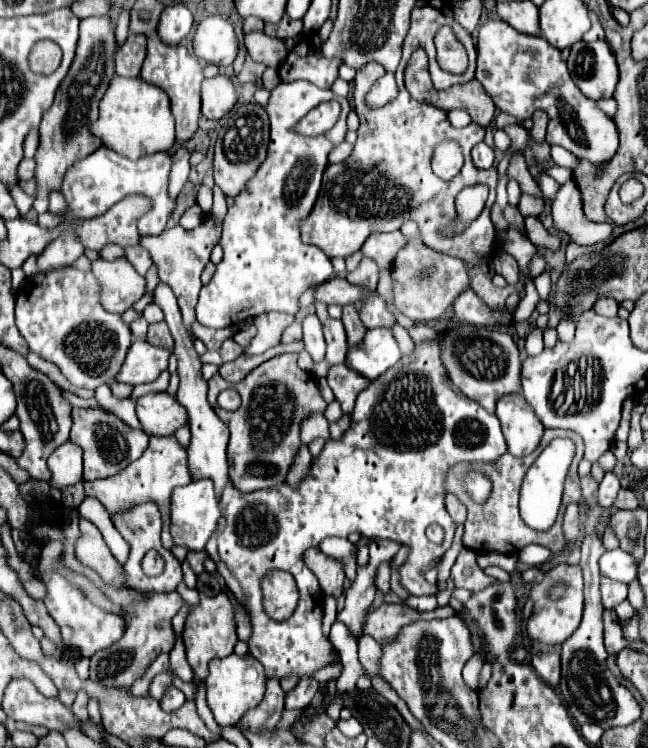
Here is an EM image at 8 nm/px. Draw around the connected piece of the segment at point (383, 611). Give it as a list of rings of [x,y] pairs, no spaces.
[[[382,603],[380,607],[372,609],[366,615],[364,633],[374,637],[376,641],[392,639],[392,635],[396,635],[396,631],[400,631],[400,627],[406,627],[408,623],[414,623],[418,619],[428,619],[428,611],[420,613],[402,603],[400,605]]]

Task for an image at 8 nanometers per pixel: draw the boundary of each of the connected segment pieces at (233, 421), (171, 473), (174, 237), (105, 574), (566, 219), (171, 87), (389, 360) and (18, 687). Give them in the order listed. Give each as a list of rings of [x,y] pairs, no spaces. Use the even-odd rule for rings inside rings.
[[[284,353],[258,365],[240,383],[228,383],[218,373],[208,381],[208,401],[230,429],[230,481],[240,491],[250,493],[284,483],[294,457],[302,447],[300,425],[310,415],[326,411],[326,401],[322,399],[312,375],[302,371],[296,361],[298,353]],[[228,387],[236,389],[242,397],[242,405],[236,411],[224,411],[216,405],[218,393]]]
[[[150,437],[148,449],[140,459],[130,463],[120,475],[112,475],[106,479],[96,479],[86,483],[86,493],[90,497],[96,497],[106,509],[110,511],[124,511],[124,507],[132,507],[132,503],[144,503],[154,501],[160,503],[162,513],[162,543],[166,549],[174,547],[174,539],[170,535],[170,497],[172,491],[180,485],[188,485],[192,481],[186,461],[186,447],[176,441],[176,437]]]
[[[206,217],[204,223],[194,231],[186,231],[182,227],[172,227],[172,229],[162,231],[156,237],[140,237],[140,245],[144,249],[148,249],[152,263],[158,267],[158,277],[172,287],[172,291],[178,299],[178,305],[180,305],[184,327],[190,333],[190,337],[194,337],[194,333],[192,333],[192,323],[196,321],[194,309],[198,303],[198,293],[202,289],[200,273],[206,267],[206,263],[210,261],[210,251],[218,243],[218,239],[220,239],[220,229],[214,227],[212,217]]]
[[[80,517],[80,531],[82,537],[76,543],[76,555],[78,559],[100,573],[100,577],[106,583],[122,585],[122,571],[120,563],[112,557],[110,549],[106,547],[100,531],[84,517]]]
[[[568,179],[560,185],[552,201],[552,217],[556,227],[560,227],[578,245],[594,245],[610,237],[610,223],[588,223],[582,213],[582,195],[574,183]]]
[[[158,33],[148,37],[148,55],[142,65],[140,77],[148,83],[158,85],[164,89],[172,103],[172,115],[176,119],[176,139],[180,143],[186,143],[194,137],[198,129],[198,117],[200,117],[200,85],[204,81],[204,65],[200,59],[188,51],[184,45],[166,45]]]
[[[376,327],[368,329],[360,347],[350,347],[346,365],[364,375],[366,379],[378,379],[390,367],[400,361],[400,347],[394,339],[392,329]]]
[[[16,679],[6,687],[2,709],[14,721],[44,725],[52,731],[78,727],[76,717],[58,699],[44,697],[28,679]]]

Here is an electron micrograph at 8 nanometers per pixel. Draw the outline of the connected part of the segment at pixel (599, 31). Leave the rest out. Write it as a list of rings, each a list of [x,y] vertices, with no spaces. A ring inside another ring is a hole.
[[[592,15],[592,27],[590,27],[590,31],[584,35],[584,41],[598,41],[598,39],[604,39],[604,29],[602,29],[598,17]]]

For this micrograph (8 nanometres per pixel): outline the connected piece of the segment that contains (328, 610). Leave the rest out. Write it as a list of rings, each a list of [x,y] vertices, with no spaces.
[[[327,596],[324,601],[324,615],[322,619],[322,630],[324,635],[329,635],[332,624],[337,617],[336,599],[332,596]]]

